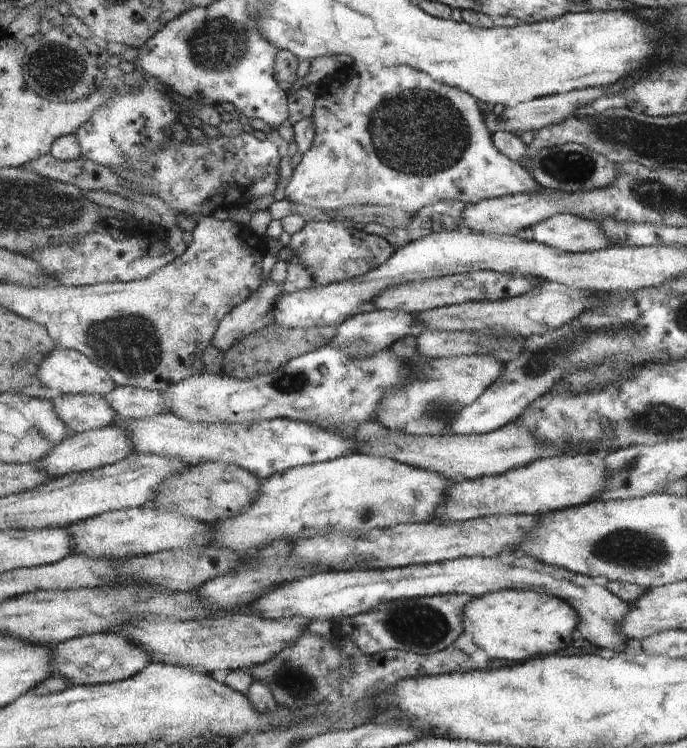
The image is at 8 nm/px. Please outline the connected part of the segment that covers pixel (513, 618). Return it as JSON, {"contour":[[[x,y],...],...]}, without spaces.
{"contour":[[[500,589],[493,593],[474,598],[464,608],[464,633],[467,642],[476,644],[488,654],[490,661],[524,662],[528,658],[541,657],[564,650],[572,644],[572,630],[580,619],[576,611],[565,600],[556,595],[539,592],[520,592],[520,589]]]}

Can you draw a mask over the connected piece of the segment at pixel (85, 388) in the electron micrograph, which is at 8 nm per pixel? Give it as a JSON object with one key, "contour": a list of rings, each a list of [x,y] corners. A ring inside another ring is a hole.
{"contour":[[[60,346],[42,362],[38,374],[44,386],[63,393],[105,397],[116,388],[101,366],[77,350]]]}

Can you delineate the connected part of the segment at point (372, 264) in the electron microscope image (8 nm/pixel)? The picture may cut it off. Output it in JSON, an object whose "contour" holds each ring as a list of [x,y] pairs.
{"contour":[[[336,219],[305,222],[302,230],[291,235],[287,247],[290,256],[286,261],[287,277],[282,284],[284,293],[360,277],[377,266],[384,265],[396,252],[396,248],[387,239],[355,229],[349,220]]]}

